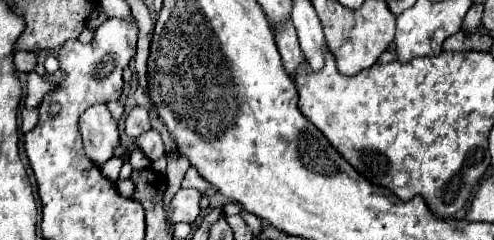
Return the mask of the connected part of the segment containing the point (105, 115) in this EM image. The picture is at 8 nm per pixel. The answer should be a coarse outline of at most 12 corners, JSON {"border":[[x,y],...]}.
{"border":[[104,103],[80,115],[84,151],[96,165],[112,157],[118,125]]}

